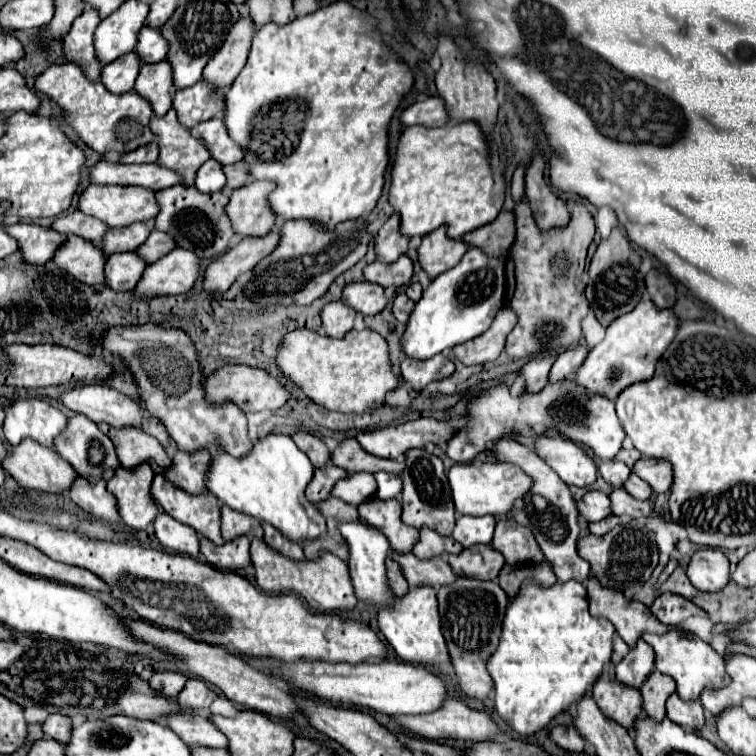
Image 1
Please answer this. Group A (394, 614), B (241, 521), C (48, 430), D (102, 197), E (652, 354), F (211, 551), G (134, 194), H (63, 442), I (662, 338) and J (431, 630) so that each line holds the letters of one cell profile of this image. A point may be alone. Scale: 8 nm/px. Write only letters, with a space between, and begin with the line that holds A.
A J
B
C
D G
E I
F
H

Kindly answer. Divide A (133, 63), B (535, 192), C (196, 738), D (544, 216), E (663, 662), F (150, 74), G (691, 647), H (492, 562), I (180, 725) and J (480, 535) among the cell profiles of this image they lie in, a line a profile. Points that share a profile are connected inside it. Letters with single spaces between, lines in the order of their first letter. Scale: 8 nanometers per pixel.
A
B D
C I
E G
F
H
J

